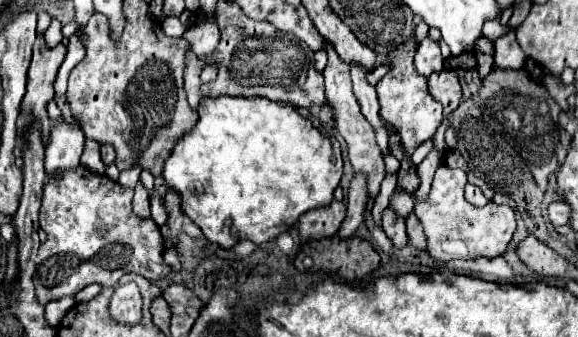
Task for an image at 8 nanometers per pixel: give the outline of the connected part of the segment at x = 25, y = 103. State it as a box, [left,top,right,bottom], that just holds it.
[16,37,66,147]

